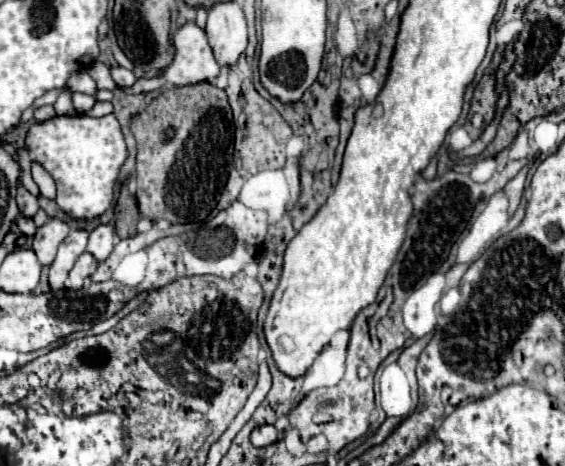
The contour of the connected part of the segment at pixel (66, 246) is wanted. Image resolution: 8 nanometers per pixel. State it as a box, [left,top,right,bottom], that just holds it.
[48,231,90,291]

